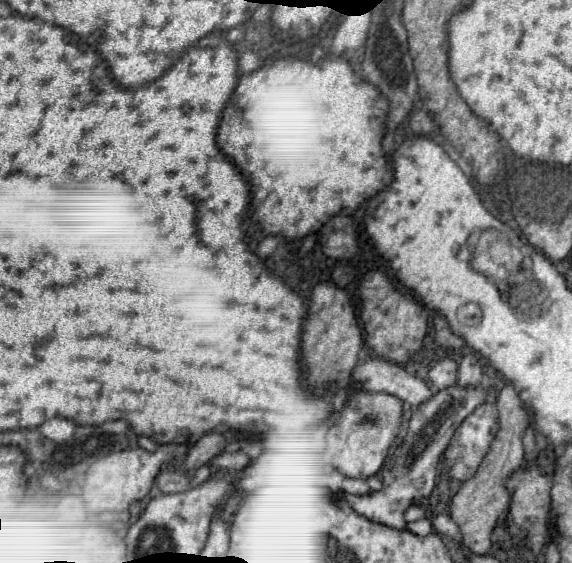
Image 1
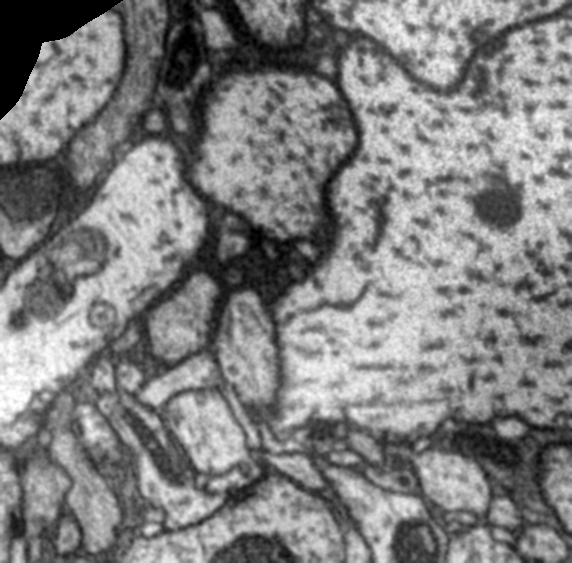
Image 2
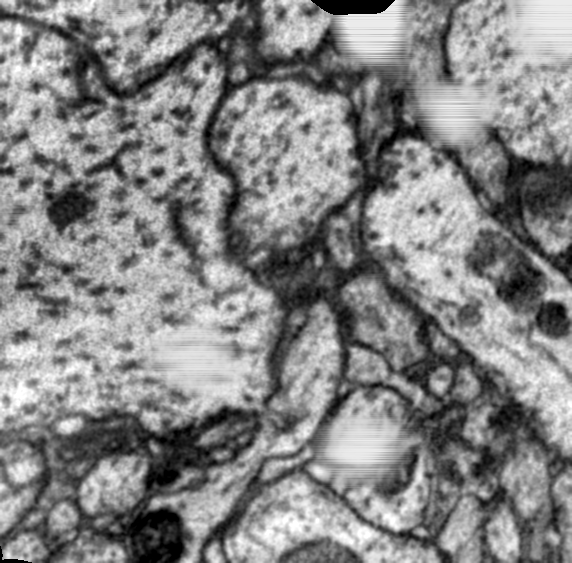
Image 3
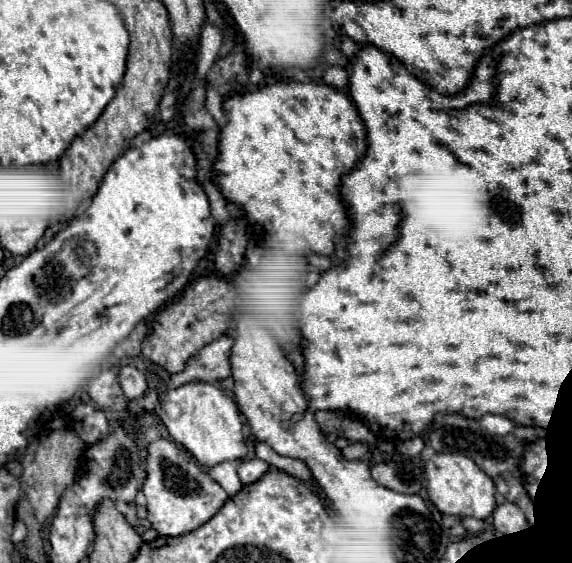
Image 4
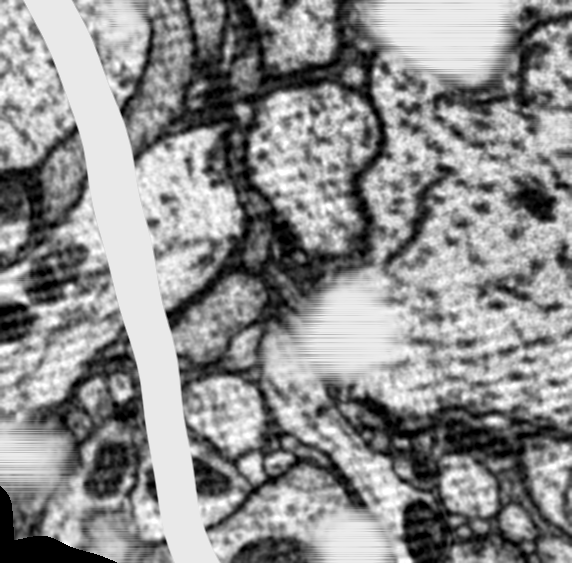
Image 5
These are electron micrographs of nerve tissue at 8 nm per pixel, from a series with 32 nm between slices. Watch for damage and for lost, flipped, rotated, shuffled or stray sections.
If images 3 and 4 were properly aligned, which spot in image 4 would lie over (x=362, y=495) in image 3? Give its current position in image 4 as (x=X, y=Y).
(x=209, y=495)

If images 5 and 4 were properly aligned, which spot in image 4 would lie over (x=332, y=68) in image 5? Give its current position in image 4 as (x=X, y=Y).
(x=316, y=73)

